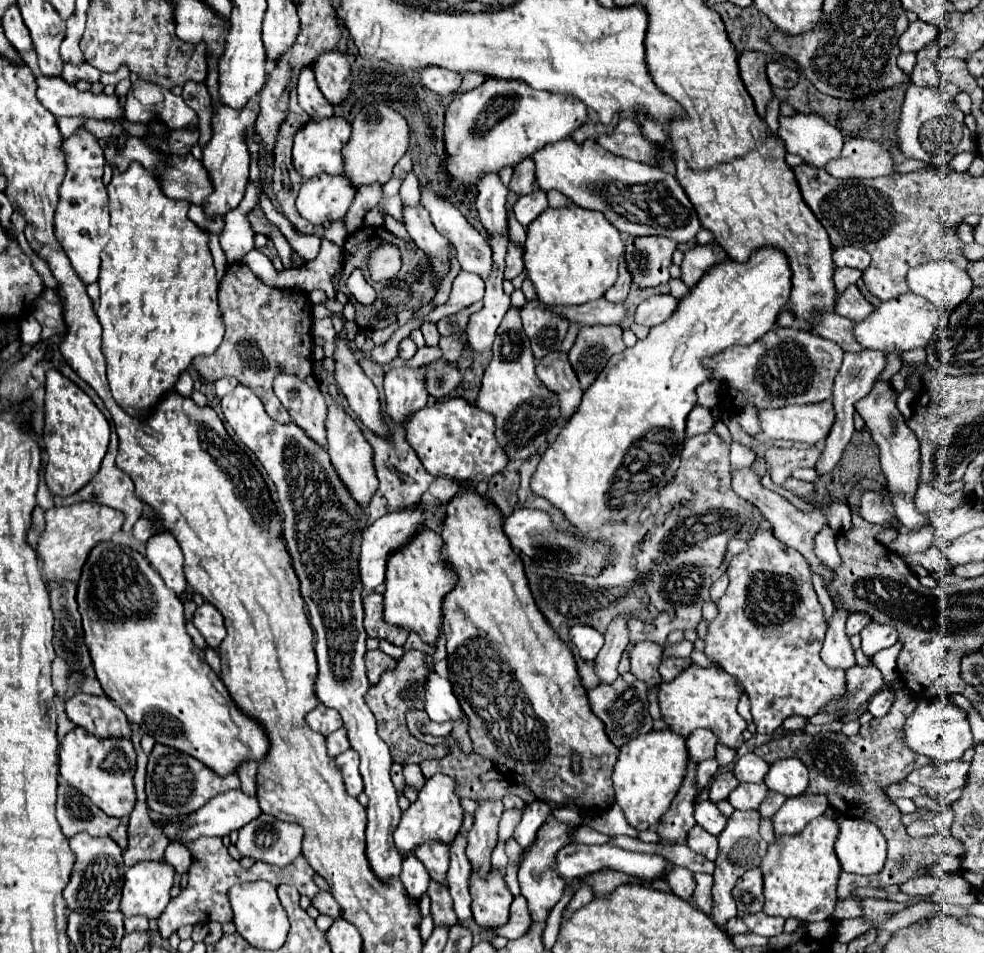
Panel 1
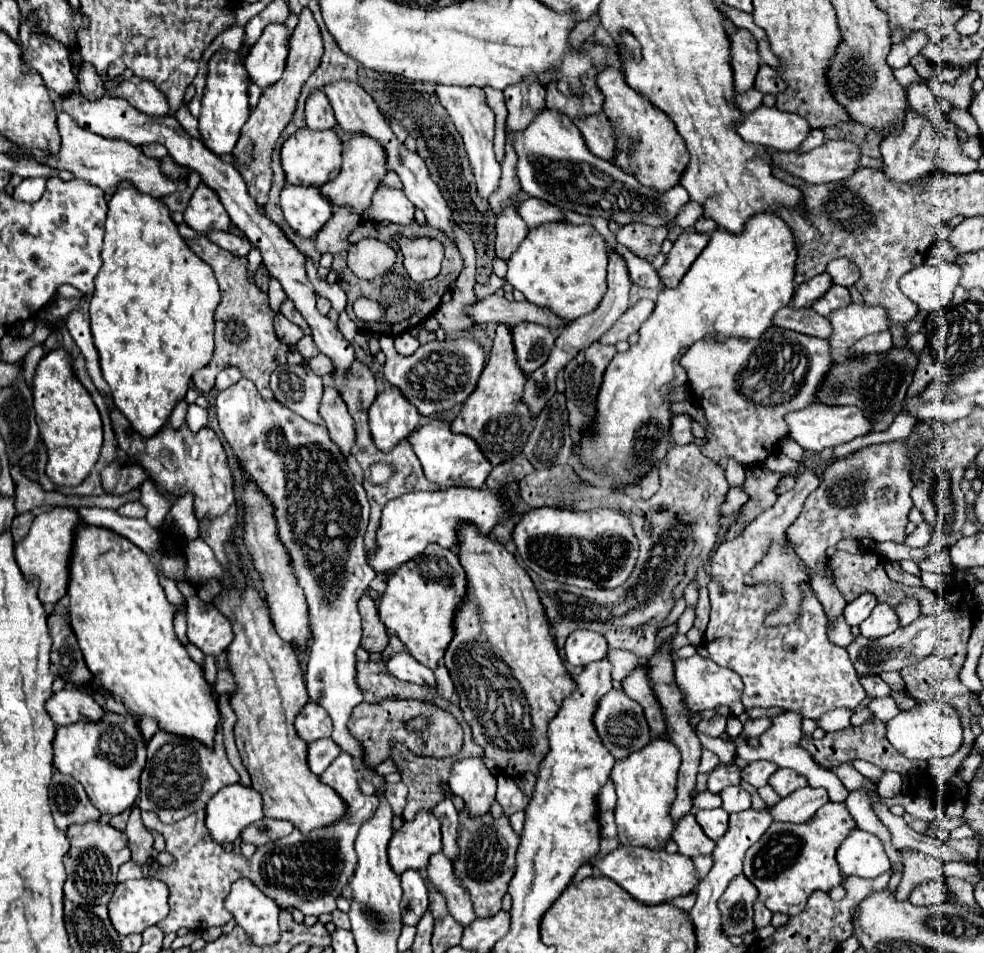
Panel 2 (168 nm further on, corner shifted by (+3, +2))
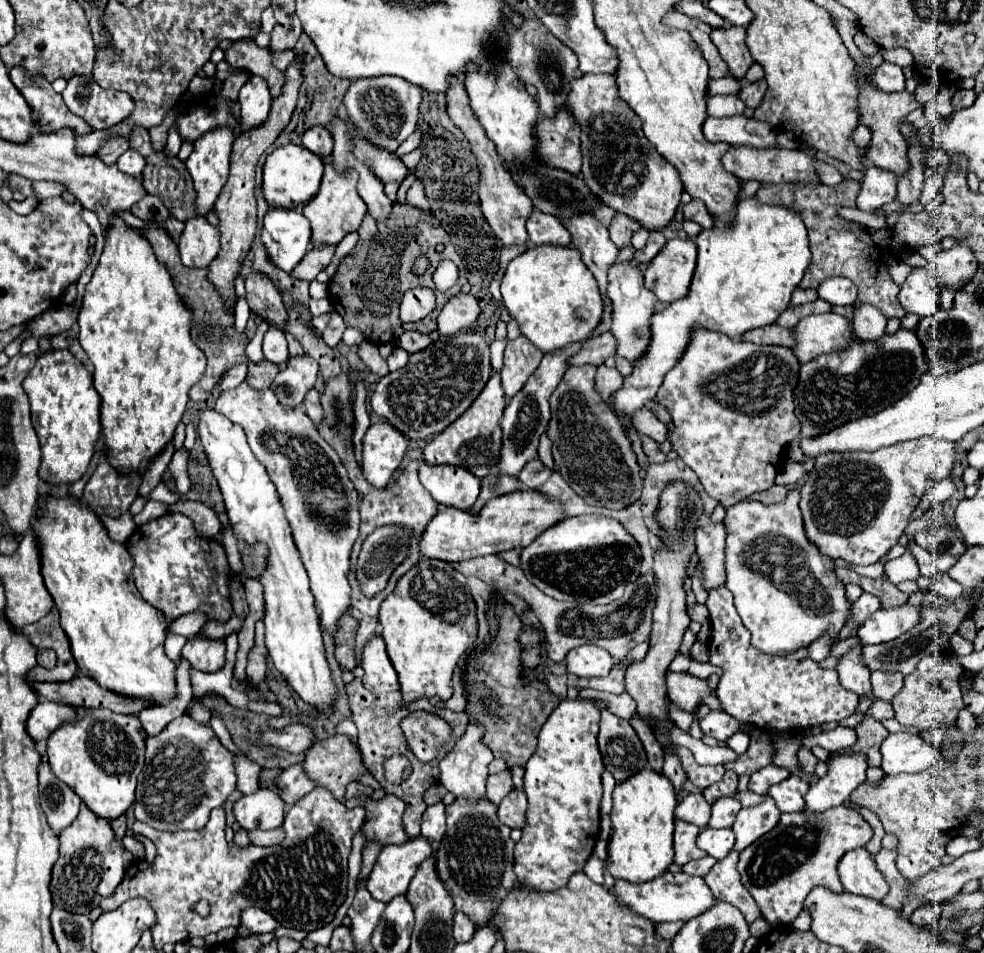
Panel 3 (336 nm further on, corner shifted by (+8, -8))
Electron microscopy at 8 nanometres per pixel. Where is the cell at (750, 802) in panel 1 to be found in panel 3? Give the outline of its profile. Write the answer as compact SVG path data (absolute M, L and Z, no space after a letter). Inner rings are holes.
M735 796L729 798L721 798L713 804L713 812L711 812L711 820L709 826L711 828L731 828L739 810L741 810L741 802Z

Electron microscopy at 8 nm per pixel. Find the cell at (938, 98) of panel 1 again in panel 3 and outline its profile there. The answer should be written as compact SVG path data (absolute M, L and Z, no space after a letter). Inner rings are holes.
M867 166L865 178L863 178L863 188L857 196L859 210L871 212L871 210L895 200L897 182L899 182L899 176L895 172L889 174L889 170L883 170L877 166Z

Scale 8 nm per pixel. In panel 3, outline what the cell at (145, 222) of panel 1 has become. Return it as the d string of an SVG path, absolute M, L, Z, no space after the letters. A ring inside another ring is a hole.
M111 214L109 216L109 228L105 232L105 248L103 248L99 264L91 276L91 282L87 284L83 308L79 312L79 342L95 366L93 384L101 396L101 426L103 426L103 434L105 434L107 454L109 454L109 460L113 462L113 466L117 466L119 470L139 470L139 464L143 458L153 458L155 454L159 454L165 448L165 444L173 438L177 424L181 422L181 416L185 412L185 404L189 400L187 398L189 388L205 374L207 360L205 360L205 354L201 354L201 350L191 340L191 320L193 320L193 310L179 296L179 292L173 284L173 276L169 274L169 268L163 262L157 262L157 256L155 256L149 240L137 228L131 228L123 218L119 218L117 214Z

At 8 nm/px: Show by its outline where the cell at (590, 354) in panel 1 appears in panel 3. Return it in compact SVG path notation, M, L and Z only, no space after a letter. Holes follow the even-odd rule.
M571 366L557 390L551 396L551 422L549 422L549 438L553 440L553 458L557 470L569 482L569 486L591 506L607 506L607 508L625 508L633 504L641 496L641 468L635 460L635 452L631 450L631 440L627 438L619 418L601 398L595 388L597 366Z

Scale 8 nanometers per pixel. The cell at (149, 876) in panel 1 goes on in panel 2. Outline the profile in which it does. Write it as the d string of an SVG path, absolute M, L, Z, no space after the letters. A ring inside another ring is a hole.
M154 878L122 882L116 886L114 896L108 902L108 912L110 912L110 922L114 924L120 936L144 932L148 926L154 926L168 916L168 888L164 882L154 880Z

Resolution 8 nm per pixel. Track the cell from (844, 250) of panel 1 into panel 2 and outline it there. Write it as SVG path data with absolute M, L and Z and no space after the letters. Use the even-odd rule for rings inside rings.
M836 258L836 260L832 260L832 262L828 264L828 274L830 274L830 278L832 278L834 284L846 286L846 288L850 288L850 286L858 280L858 276L860 276L858 266L856 266L854 262L846 260L846 258Z

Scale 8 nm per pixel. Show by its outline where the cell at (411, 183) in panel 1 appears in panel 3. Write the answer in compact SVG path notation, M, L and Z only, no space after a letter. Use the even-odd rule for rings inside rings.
M413 132L407 140L403 140L403 142L401 142L401 146L397 148L397 154L399 154L399 156L405 156L405 154L413 152L413 150L419 146L419 142L421 142L419 138L421 138L421 136L419 136L417 132Z

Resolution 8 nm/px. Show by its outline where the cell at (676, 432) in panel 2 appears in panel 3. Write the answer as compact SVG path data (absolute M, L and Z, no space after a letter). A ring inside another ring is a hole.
M643 436L643 452L647 454L647 460L653 464L653 462L665 462L667 460L667 454L661 452L661 444L655 442L653 438L649 436Z

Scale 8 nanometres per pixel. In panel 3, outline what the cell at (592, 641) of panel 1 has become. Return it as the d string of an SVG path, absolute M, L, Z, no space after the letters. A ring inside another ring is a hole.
M587 644L587 646L573 648L567 654L565 664L567 664L569 672L575 674L575 676L579 676L579 678L607 676L609 670L611 670L611 666L613 666L613 658L601 646Z

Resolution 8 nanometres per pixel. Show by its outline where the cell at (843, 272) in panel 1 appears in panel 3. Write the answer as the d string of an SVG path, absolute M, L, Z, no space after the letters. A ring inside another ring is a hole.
M797 288L797 290L793 292L791 304L793 304L793 306L799 306L799 304L813 302L813 300L817 300L817 298L819 298L819 296L817 296L817 290L813 290L813 288L809 288L809 290L801 290L801 288Z

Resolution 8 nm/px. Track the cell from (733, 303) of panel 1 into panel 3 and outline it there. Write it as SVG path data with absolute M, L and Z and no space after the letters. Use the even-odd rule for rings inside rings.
M745 198L739 202L735 224L731 228L713 226L711 230L703 230L695 242L699 246L699 256L697 256L697 268L695 268L695 274L693 274L693 280L689 286L689 294L681 300L675 300L665 310L653 314L651 340L649 340L645 354L633 362L633 372L629 376L625 376L623 386L617 392L613 392L613 396L611 396L613 412L617 414L617 418L621 420L625 430L633 428L633 414L637 410L641 410L645 406L645 402L657 394L667 370L677 366L677 362L685 354L697 326L705 328L705 330L723 332L729 338L739 340L741 334L745 334L749 330L773 324L779 318L779 314L787 310L793 290L797 288L807 266L811 264L807 230L805 230L805 224L801 222L799 214L793 214L789 208L761 204L755 198Z

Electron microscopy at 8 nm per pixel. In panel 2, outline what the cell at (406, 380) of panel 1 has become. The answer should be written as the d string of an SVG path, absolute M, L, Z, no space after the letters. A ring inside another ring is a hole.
M390 386L384 390L368 410L370 434L380 452L390 452L400 440L406 440L420 424L418 410Z

